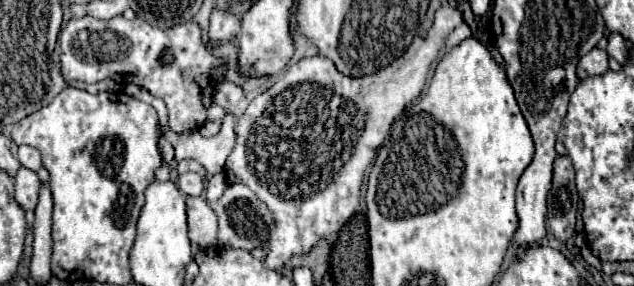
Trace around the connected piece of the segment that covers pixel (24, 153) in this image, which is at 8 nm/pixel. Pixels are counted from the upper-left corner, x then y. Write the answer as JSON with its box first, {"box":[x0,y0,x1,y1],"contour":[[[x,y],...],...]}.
{"box":[18,146,41,171],"contour":[[[20,146],[18,159],[23,167],[27,167],[31,171],[39,171],[39,167],[41,167],[41,155],[39,155],[36,148],[31,146]]]}

